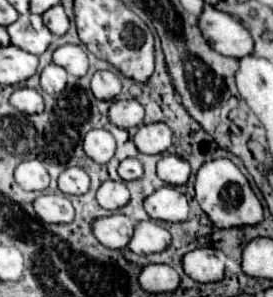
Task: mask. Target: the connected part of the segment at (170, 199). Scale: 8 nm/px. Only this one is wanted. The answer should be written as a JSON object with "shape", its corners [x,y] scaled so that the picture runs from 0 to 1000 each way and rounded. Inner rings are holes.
{"shape":[[[626,623],[560,643],[524,690],[553,737],[590,737],[590,744],[678,744],[692,717],[685,663]]]}

